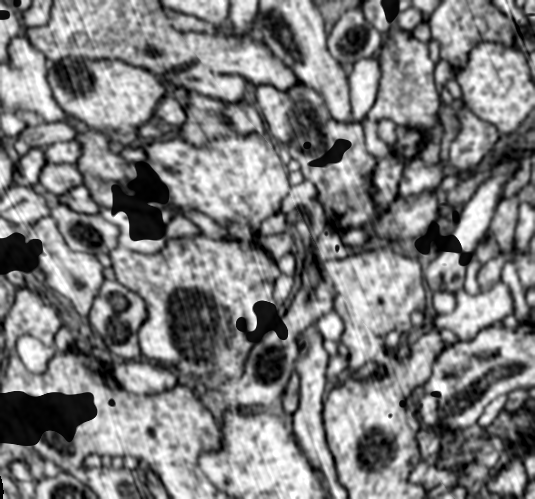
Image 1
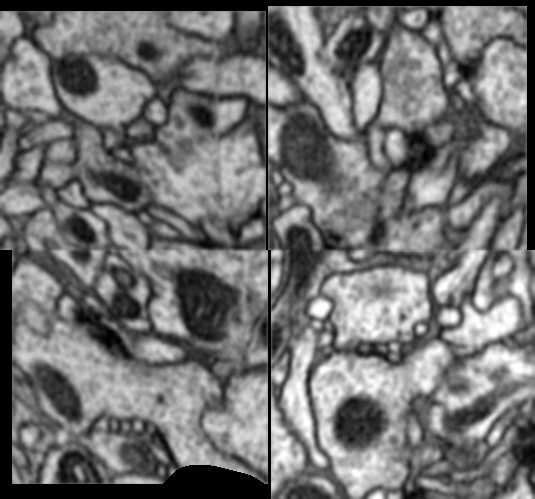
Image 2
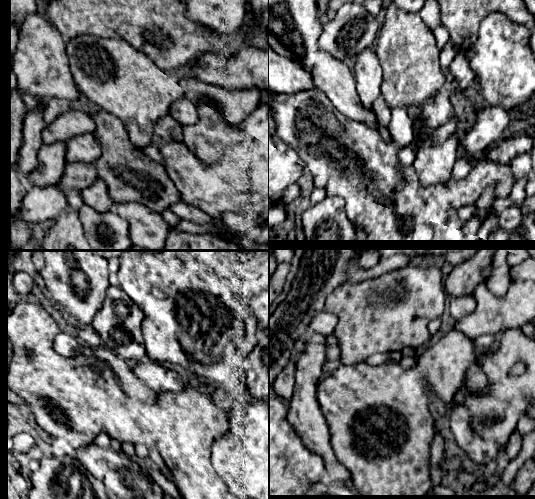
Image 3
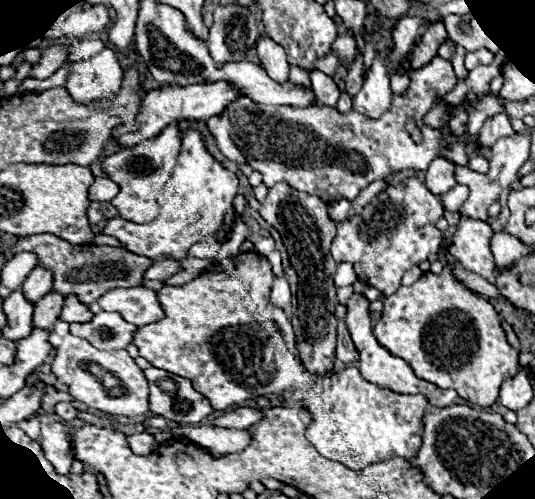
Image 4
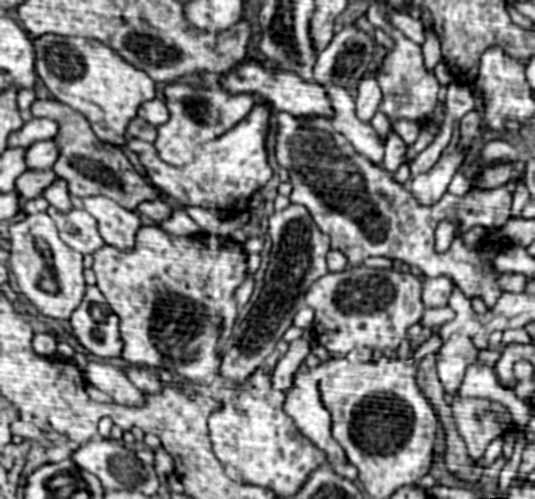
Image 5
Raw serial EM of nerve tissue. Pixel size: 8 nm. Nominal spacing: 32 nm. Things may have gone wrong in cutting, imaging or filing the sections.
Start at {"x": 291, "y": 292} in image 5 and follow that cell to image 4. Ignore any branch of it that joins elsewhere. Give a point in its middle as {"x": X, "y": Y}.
{"x": 303, "y": 220}

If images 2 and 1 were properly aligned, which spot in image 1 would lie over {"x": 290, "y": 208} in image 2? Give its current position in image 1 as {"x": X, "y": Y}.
{"x": 297, "y": 185}

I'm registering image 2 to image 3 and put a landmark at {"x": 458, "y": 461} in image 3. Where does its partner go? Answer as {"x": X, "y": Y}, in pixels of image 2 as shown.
{"x": 438, "y": 451}

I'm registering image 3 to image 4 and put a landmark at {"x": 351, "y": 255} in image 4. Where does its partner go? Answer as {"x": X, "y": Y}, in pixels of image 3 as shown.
{"x": 341, "y": 311}

